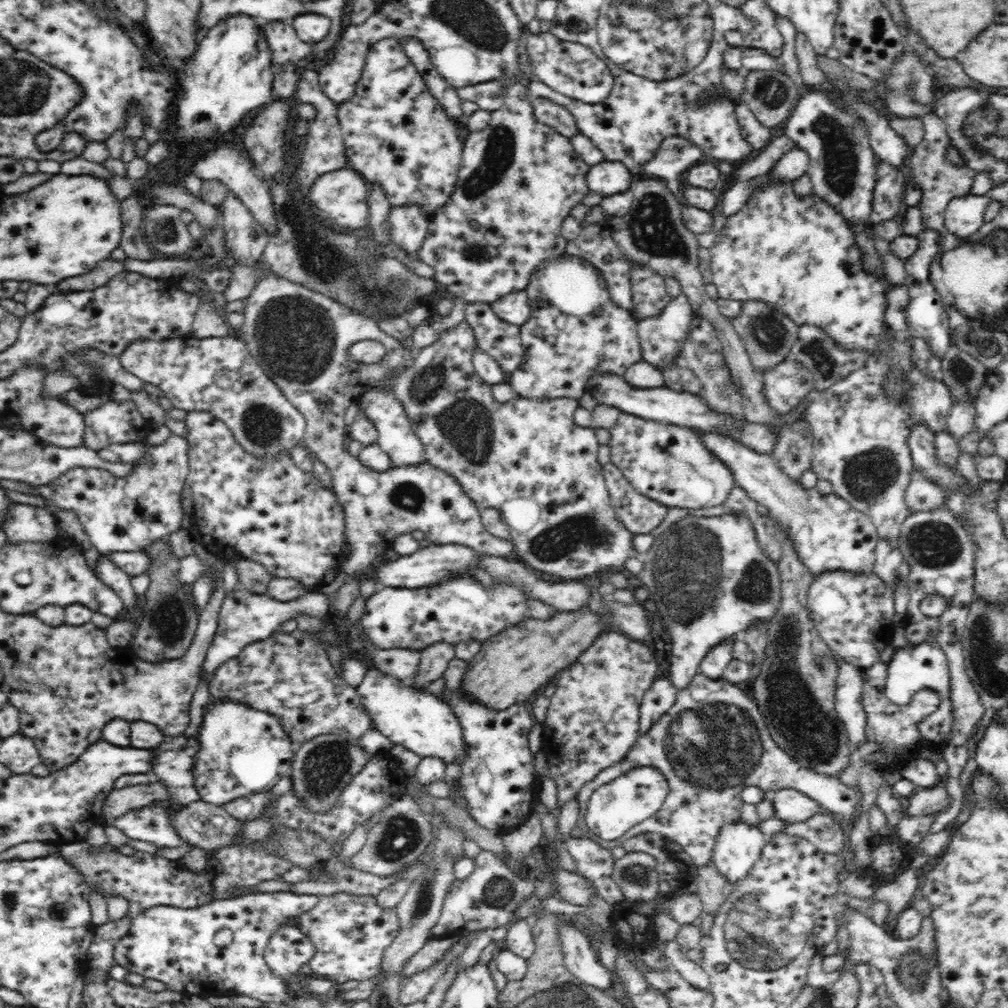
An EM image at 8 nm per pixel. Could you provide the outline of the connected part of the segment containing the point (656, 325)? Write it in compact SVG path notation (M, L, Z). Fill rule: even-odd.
M682 293L668 302L660 316L639 321L637 324L637 333L643 360L656 367L660 372L666 365L669 367L669 364L678 356L686 335L692 332L691 322L696 316L698 314L691 308L686 294Z

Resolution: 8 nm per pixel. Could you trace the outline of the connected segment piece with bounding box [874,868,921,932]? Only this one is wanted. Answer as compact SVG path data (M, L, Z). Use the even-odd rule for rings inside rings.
M910 868L888 880L886 884L875 888L874 899L878 902L886 902L890 907L888 920L884 924L886 932L892 932L896 918L909 908L910 900L918 888L920 877L920 871Z

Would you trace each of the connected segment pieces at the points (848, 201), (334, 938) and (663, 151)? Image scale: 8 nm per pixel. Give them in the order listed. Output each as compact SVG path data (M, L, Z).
M822 90L803 91L784 126L784 135L808 153L812 193L834 207L853 227L869 225L876 186L877 157L868 141L866 123L852 117Z
M340 893L320 897L309 912L299 918L299 930L314 945L315 956L310 960L312 973L338 984L356 980L359 983L380 974L384 949L400 934L400 918L394 909L380 909L376 898Z
M674 134L664 138L654 158L643 164L639 176L663 180L678 200L684 200L678 176L698 164L702 155L703 150L700 150L697 144L688 142L684 136Z

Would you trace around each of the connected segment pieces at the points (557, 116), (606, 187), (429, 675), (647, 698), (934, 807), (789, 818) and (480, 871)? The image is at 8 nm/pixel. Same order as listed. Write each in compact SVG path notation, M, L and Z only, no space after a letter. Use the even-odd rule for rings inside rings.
M534 98L531 103L535 118L556 130L558 134L572 139L580 131L572 113L549 98Z
M604 160L604 162L590 167L585 181L591 192L607 197L630 190L637 178L620 161Z
M440 641L424 648L420 652L420 664L418 664L416 678L410 678L405 683L414 689L425 690L431 682L442 678L448 663L456 658L454 646L455 644Z
M657 677L646 690L640 704L640 734L648 732L652 725L676 703L679 689L668 677Z
M944 785L932 788L916 788L916 794L909 799L908 808L904 809L904 816L922 816L946 810L952 804L952 797Z
M782 789L769 794L774 805L774 816L787 823L804 822L824 812L821 806L799 790Z
M490 851L480 852L476 871L464 880L455 879L443 903L439 922L431 931L433 937L468 934L470 931L493 930L514 920L520 904L535 892L535 883L518 876L506 858L498 858Z

